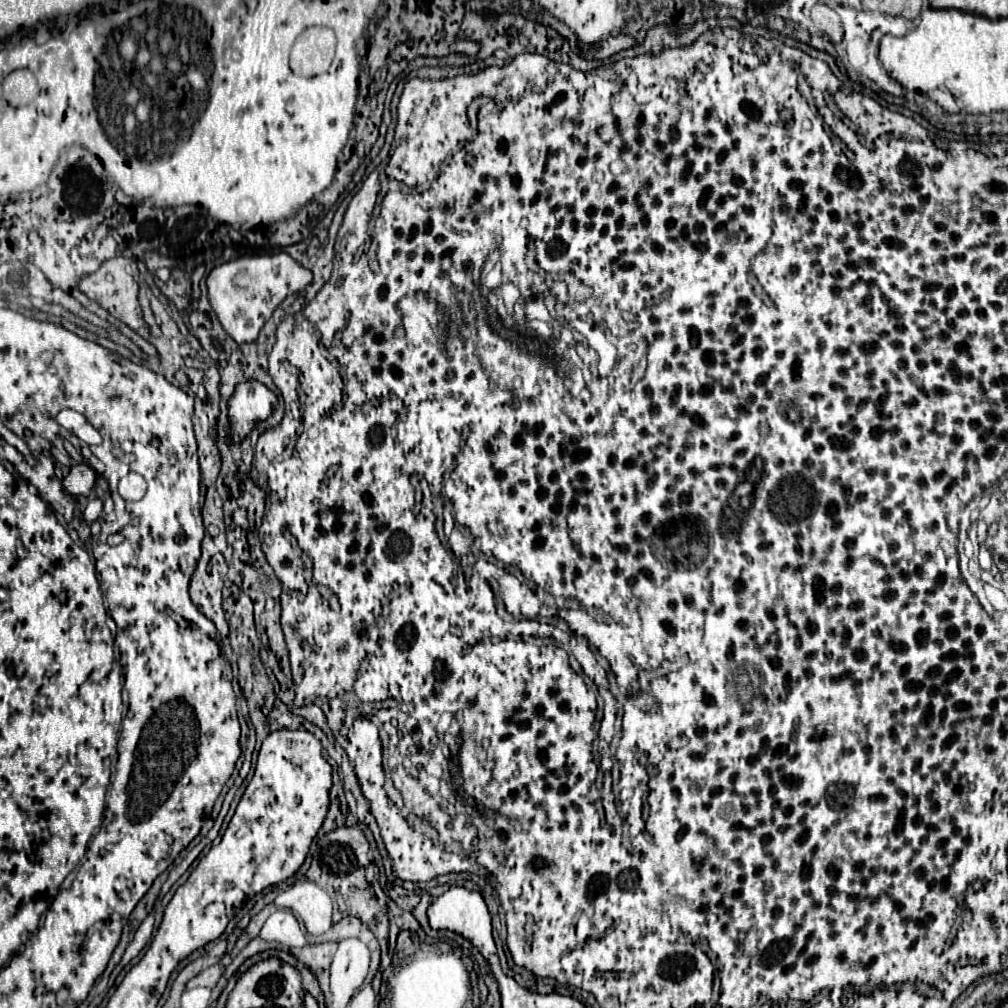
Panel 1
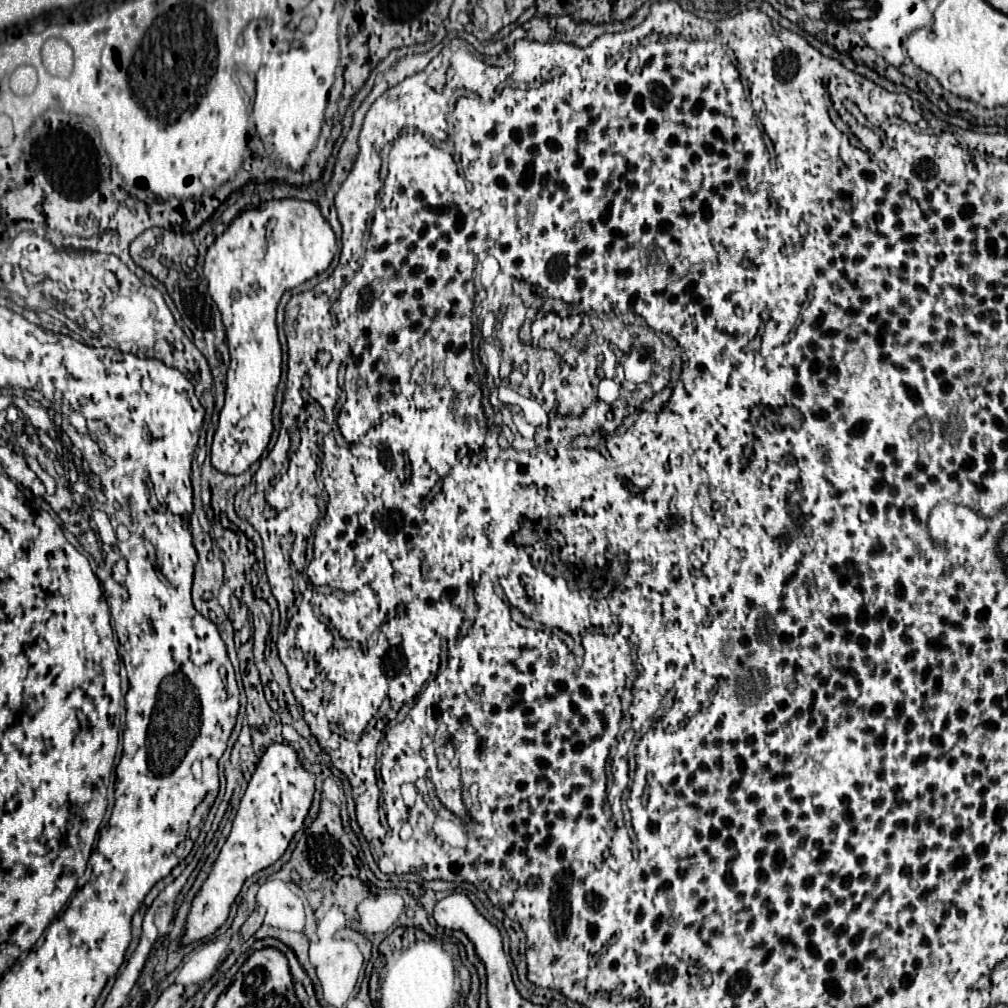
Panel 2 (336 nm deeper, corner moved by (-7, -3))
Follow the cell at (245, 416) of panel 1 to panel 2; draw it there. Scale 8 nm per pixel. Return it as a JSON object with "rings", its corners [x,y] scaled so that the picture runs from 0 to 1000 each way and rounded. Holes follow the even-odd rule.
{"rings":[[[268,198],[260,202],[256,208],[242,210],[206,246],[202,260],[202,274],[206,278],[206,290],[220,312],[224,337],[228,343],[224,401],[218,409],[218,417],[212,429],[212,438],[208,448],[210,462],[214,466],[222,470],[240,470],[266,444],[266,438],[272,429],[272,421],[270,421],[272,395],[280,373],[280,345],[274,327],[274,306],[284,288],[290,288],[302,282],[304,278],[319,272],[327,264],[333,250],[335,244],[331,230],[327,222],[321,218],[321,214],[317,212],[317,206],[312,200],[300,200],[300,198]]]}

